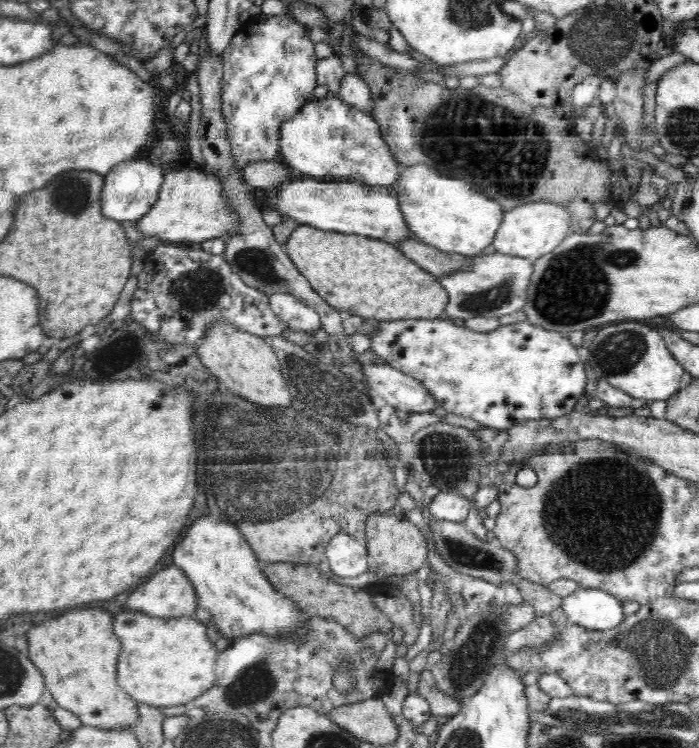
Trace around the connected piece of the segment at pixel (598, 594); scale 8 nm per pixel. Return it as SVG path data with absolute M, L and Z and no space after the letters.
M579 586L576 592L563 597L562 610L567 623L594 630L613 629L626 615L623 601L604 590Z

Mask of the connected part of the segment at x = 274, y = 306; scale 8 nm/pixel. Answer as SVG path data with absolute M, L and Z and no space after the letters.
M271 294L269 305L273 313L278 315L279 320L282 320L293 331L315 331L321 327L317 311L291 294Z

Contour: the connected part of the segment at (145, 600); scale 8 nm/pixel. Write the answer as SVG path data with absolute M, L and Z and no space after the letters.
M173 564L164 570L152 573L143 580L126 603L126 608L140 611L150 617L177 618L178 616L188 616L188 618L194 618L196 594L194 594L194 585L191 584L190 579L182 572L182 569Z

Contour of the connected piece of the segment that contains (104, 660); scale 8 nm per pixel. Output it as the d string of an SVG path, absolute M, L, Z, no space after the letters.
M92 608L90 612L66 612L54 620L46 620L40 626L32 628L28 632L29 659L41 670L45 678L48 692L52 694L58 707L65 708L78 715L84 726L98 726L104 729L119 729L138 722L138 702L122 690L117 683L117 666L119 651L121 650L120 639L113 631L112 614L104 612L100 608Z

